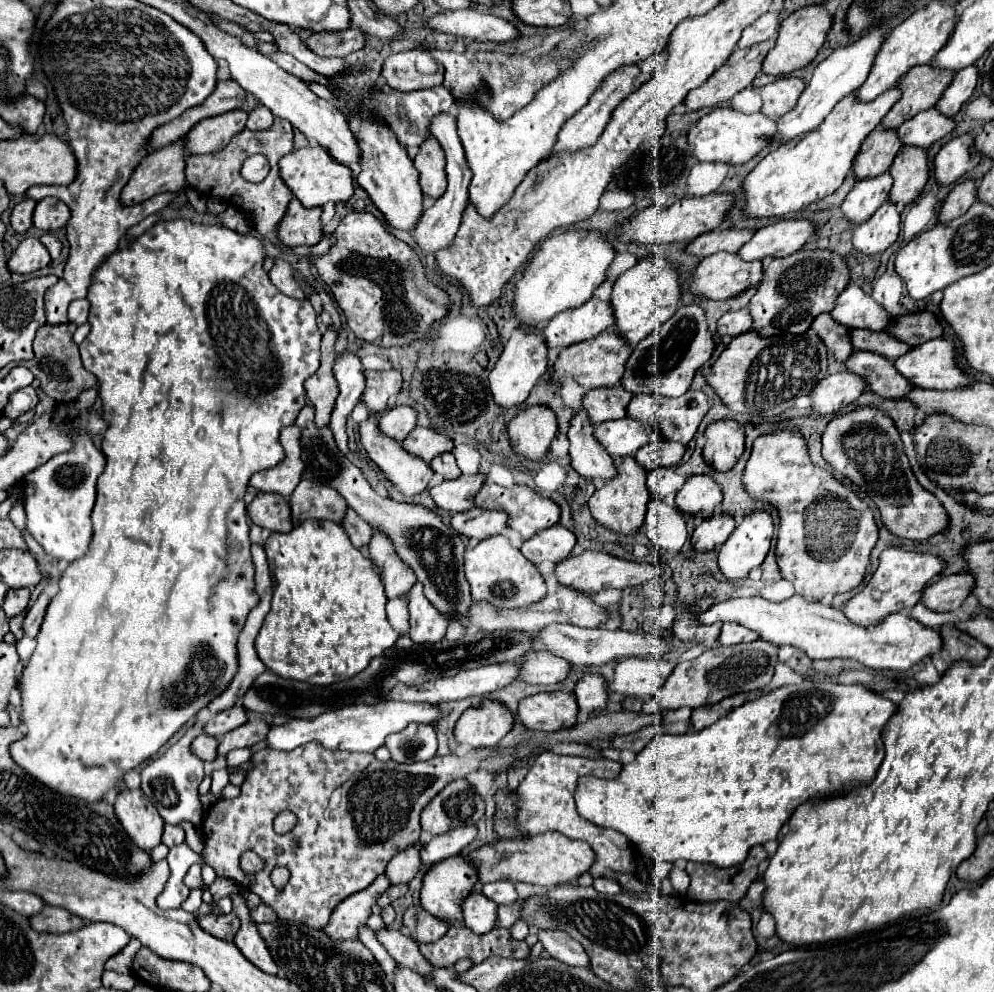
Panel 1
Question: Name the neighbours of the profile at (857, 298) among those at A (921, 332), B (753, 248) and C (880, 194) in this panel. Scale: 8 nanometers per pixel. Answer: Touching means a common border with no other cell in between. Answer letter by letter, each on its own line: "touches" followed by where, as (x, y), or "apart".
A: touches (891, 324)
B: apart
C: apart

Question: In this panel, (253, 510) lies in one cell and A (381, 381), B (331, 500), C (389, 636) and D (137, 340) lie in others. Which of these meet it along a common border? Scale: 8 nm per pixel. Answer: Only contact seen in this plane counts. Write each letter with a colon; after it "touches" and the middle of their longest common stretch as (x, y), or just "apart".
A: apart
B: touches (291, 512)
C: touches (284, 532)
D: touches (246, 514)

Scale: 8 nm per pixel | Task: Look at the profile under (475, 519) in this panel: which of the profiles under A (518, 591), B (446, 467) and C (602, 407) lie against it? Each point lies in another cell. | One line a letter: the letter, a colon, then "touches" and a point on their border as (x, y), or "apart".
A: touches (491, 536)
B: apart
C: apart

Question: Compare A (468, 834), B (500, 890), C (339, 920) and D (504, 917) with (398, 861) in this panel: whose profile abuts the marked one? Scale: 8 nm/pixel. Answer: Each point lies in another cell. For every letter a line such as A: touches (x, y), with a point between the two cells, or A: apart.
A: touches (419, 854)
B: apart
C: touches (388, 877)
D: apart

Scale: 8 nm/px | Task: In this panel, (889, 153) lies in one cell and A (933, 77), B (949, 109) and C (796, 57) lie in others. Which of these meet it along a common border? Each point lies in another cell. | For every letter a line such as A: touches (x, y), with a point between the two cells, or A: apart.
A: touches (889, 127)
B: apart
C: apart

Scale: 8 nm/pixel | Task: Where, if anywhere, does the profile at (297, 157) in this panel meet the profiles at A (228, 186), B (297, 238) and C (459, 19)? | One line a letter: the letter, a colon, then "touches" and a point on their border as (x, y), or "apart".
A: touches (281, 177)
B: touches (306, 206)
C: apart

